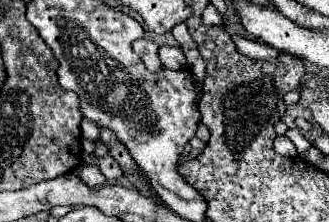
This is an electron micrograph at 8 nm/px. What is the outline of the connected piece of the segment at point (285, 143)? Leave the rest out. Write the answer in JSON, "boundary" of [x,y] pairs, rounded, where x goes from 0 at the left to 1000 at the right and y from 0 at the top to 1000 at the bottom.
{"boundary":[[[851,608],[851,617],[833,635],[833,680],[851,689],[851,698],[863,698],[863,707],[900,707],[900,698],[906,698],[894,644],[888,644],[881,626],[869,626],[863,608]]]}

